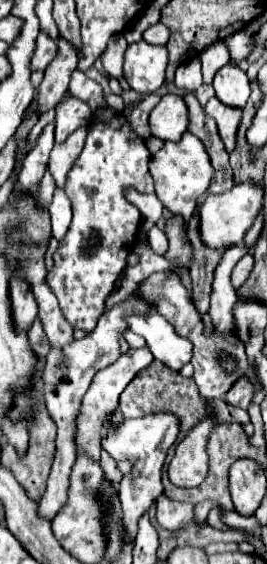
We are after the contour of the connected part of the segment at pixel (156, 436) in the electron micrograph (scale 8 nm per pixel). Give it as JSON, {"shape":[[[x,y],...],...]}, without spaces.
{"shape":[[[148,414],[144,418],[124,420],[118,428],[106,430],[102,436],[102,448],[116,460],[116,462],[132,462],[132,474],[124,474],[118,486],[118,498],[122,504],[122,522],[128,534],[136,536],[136,526],[142,514],[154,504],[156,496],[164,492],[162,486],[162,466],[170,446],[178,440],[180,420],[176,414]]]}

